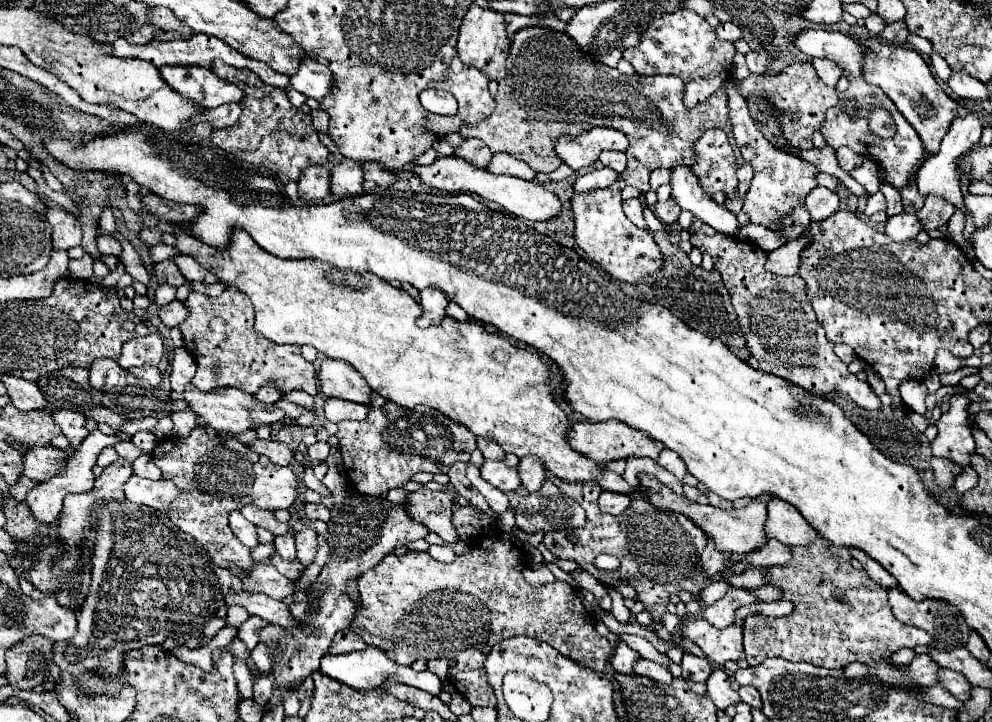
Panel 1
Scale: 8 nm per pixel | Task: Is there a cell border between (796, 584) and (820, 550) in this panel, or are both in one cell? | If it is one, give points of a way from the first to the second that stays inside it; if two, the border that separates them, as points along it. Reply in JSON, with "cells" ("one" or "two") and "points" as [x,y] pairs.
{"cells":"one","points":[[800,576]]}

